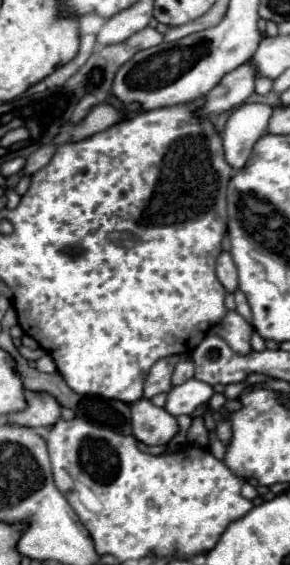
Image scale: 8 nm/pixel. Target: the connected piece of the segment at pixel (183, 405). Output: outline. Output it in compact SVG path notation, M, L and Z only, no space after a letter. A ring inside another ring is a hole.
M188 379L186 383L176 385L166 393L164 409L174 417L192 415L200 405L210 401L212 393L214 391L208 383L202 383L198 379Z

